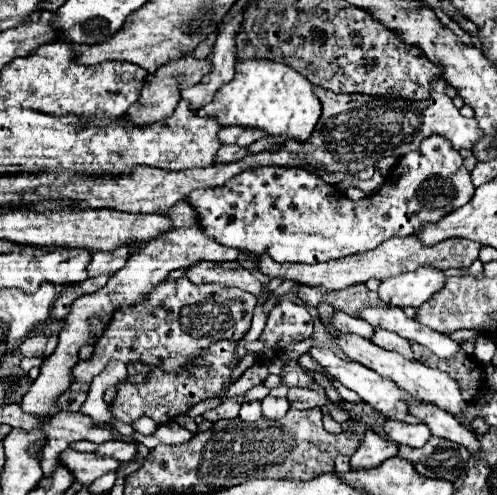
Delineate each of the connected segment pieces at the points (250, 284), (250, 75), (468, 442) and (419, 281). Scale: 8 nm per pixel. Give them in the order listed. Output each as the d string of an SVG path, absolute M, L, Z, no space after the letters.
M199 262L185 270L185 278L193 284L219 284L219 286L237 286L245 292L255 294L257 298L263 296L263 284L245 270L239 262Z
M243 60L235 64L235 78L223 84L213 100L197 110L199 116L215 116L225 126L251 126L269 136L285 136L305 142L319 116L321 102L313 94L313 84L293 68L269 60Z
M417 402L411 404L411 414L421 418L429 426L433 436L461 444L463 448L469 450L471 456L481 450L477 436L467 426L463 426L453 414L447 414L445 410L437 408L433 404L417 404Z
M417 268L415 272L391 276L381 282L377 294L387 306L413 306L419 308L445 284L443 270L437 268Z

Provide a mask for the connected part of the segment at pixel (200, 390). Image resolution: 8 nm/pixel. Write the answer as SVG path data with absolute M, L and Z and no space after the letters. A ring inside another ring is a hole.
M221 340L221 344L213 344L213 348L207 348L189 364L187 370L181 370L177 374L161 372L161 368L149 368L149 364L127 364L127 380L121 380L117 384L117 396L111 404L111 412L115 418L131 424L133 420L141 416L149 416L155 422L165 422L165 414L169 418L175 418L183 412L187 412L191 406L195 406L201 400L213 398L221 392L223 384L229 382L229 376L235 362L235 344L229 340Z

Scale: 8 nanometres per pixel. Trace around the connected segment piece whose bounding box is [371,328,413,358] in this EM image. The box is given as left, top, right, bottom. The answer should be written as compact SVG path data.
M375 328L373 332L373 338L371 338L373 344L377 344L379 348L383 350L393 350L393 352L399 352L403 354L405 358L413 358L413 352L411 352L411 346L409 346L409 340L389 332L389 330L383 330L383 328Z

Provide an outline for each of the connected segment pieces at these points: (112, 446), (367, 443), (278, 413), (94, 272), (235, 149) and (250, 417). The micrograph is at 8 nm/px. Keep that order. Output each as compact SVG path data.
M103 442L97 448L97 454L101 456L111 456L121 462L131 462L137 456L137 444L129 442Z
M367 430L359 450L351 456L351 468L375 468L393 456L397 456L397 444L377 436L373 430Z
M271 394L263 398L263 416L271 418L271 420L279 420L285 416L287 410L289 410L287 398L275 398Z
M117 248L109 252L95 252L93 262L89 262L89 278L95 278L99 274L115 274L125 266L129 258L127 248Z
M221 146L219 154L217 154L217 162L227 164L227 162L239 162L249 154L247 148L239 148L239 146Z
M245 402L241 406L241 414L239 414L243 420L247 422L255 422L261 418L261 402Z

